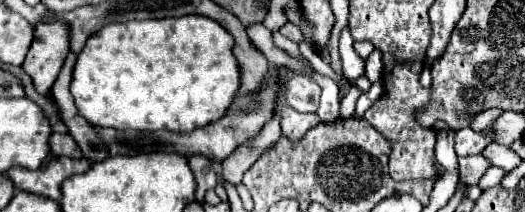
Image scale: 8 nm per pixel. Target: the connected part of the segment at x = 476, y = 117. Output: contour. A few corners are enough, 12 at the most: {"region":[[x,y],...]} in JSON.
{"region":[[500,110],[472,113],[470,127],[480,132]]}

